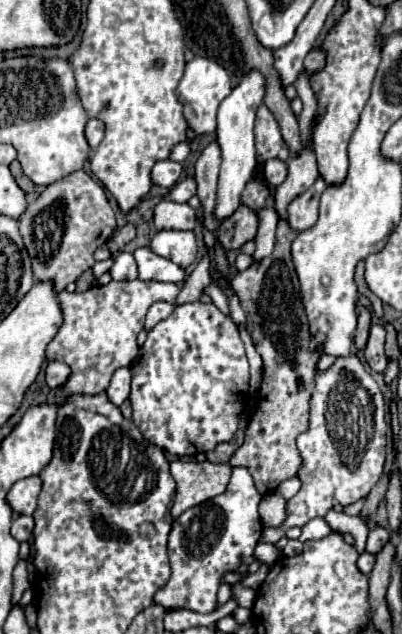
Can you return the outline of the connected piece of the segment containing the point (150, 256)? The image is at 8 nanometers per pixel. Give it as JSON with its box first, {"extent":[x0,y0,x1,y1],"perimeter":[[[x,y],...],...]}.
{"extent":[134,247,184,283],"perimeter":[[[148,247],[136,249],[134,259],[138,263],[138,277],[142,281],[170,281],[170,283],[182,283],[184,271],[174,265],[170,259],[158,257]]]}

